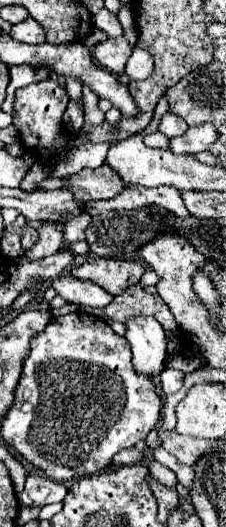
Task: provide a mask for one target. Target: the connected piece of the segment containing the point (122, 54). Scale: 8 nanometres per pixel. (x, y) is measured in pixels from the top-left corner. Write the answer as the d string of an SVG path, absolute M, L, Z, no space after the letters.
M121 34L117 38L107 38L105 42L97 44L93 50L95 60L99 66L103 66L111 74L123 74L125 72L125 62L131 56L131 46L127 38Z

